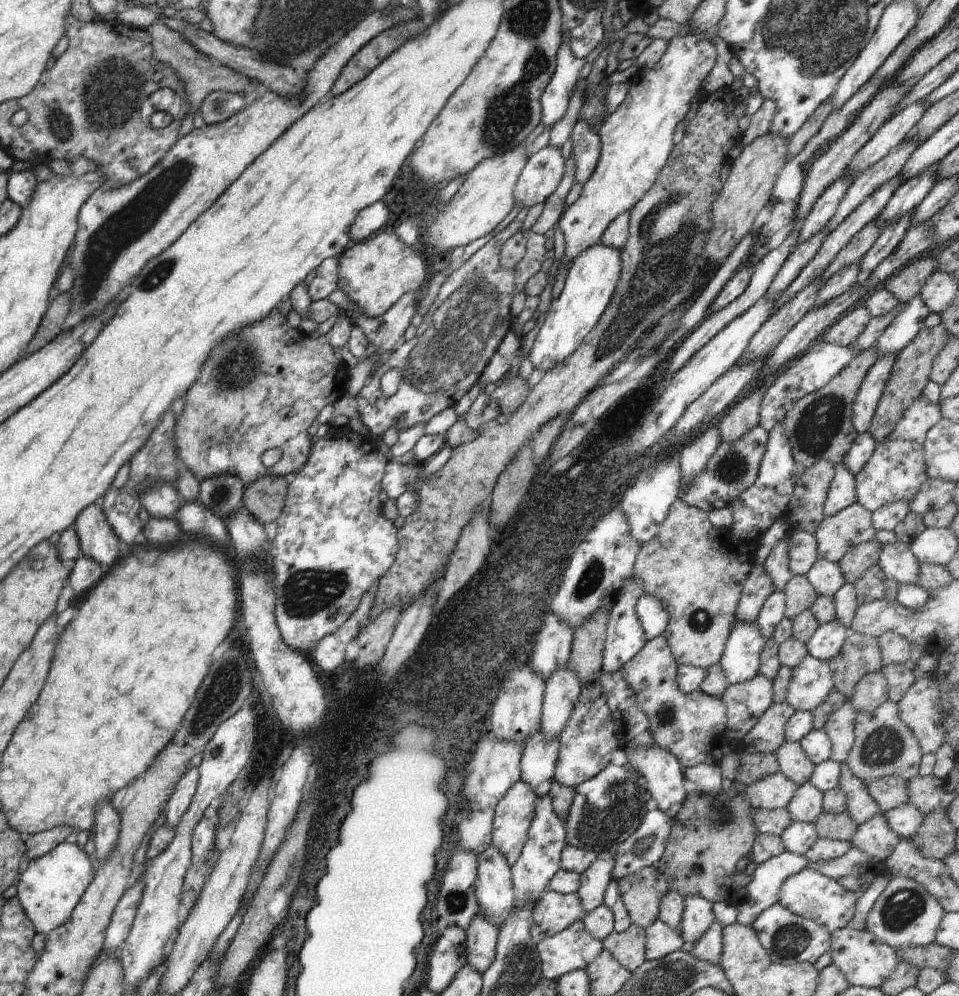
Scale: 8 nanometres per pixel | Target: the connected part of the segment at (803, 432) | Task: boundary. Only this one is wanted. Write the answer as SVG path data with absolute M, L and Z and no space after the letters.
M874 344L854 356L826 386L803 396L784 413L784 436L788 439L794 460L800 469L820 461L830 461L834 465L843 462L857 436L852 417L858 389L864 376L878 359L878 348Z

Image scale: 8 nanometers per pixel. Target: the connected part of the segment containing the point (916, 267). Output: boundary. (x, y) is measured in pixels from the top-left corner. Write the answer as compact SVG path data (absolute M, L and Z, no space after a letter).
M916 259L887 278L884 290L894 294L894 298L900 303L906 303L910 298L919 296L924 282L927 282L930 274L936 270L939 270L936 259Z

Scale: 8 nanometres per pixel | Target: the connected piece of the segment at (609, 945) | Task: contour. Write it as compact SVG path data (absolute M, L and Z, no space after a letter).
M633 923L622 933L613 931L602 945L623 968L636 971L645 962L645 930Z

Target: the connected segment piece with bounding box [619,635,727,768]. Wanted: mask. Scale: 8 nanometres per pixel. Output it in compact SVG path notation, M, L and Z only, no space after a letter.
M661 635L648 639L644 648L622 666L619 674L633 691L637 708L648 718L654 744L688 768L705 763L712 750L722 748L727 711L720 699L701 690L682 693L676 681L677 666L668 642Z

